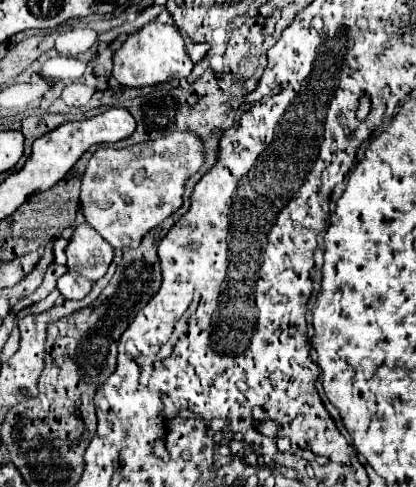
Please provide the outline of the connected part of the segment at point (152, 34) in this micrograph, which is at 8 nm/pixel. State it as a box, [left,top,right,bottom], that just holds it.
[112,21,192,87]

